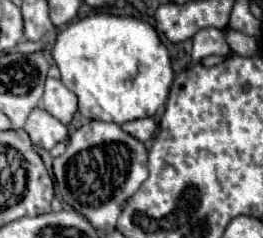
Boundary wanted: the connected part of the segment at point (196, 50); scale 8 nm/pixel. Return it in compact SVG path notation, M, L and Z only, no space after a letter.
M200 30L194 38L192 38L192 60L188 64L188 68L196 66L202 58L210 56L210 54L218 54L228 58L230 56L230 48L224 40L224 32L222 30Z

